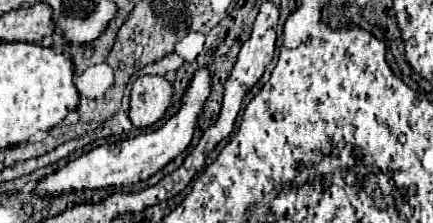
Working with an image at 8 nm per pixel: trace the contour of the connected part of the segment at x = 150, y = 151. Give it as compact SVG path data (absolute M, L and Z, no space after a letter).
M202 66L194 72L184 96L182 96L182 106L180 110L156 132L150 136L134 136L126 138L120 142L120 150L116 152L112 146L98 146L80 158L68 162L62 170L46 176L36 184L36 192L40 196L46 194L62 194L62 192L72 192L72 190L86 190L86 188L108 188L108 186L126 186L126 184L136 184L140 180L148 180L154 176L158 170L162 170L168 162L172 162L178 154L182 154L188 144L194 138L198 120L202 116L202 110L206 106L206 100L212 90L212 72L208 66Z

